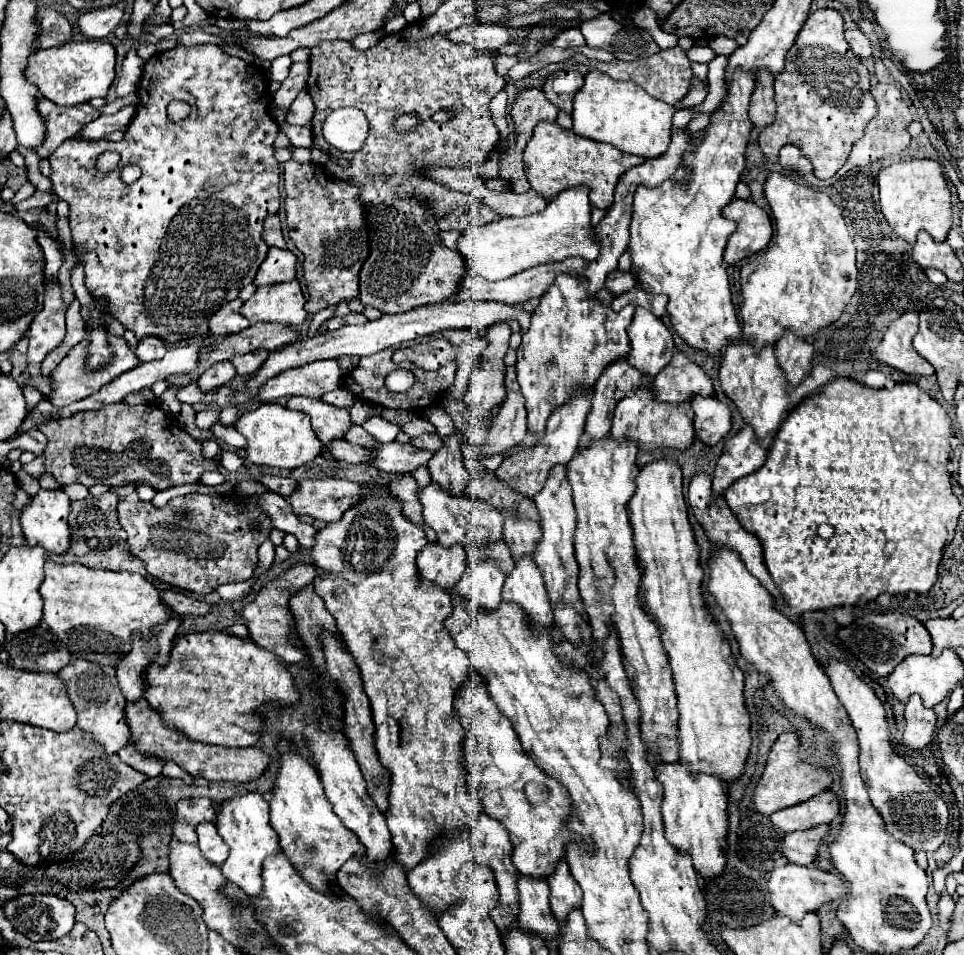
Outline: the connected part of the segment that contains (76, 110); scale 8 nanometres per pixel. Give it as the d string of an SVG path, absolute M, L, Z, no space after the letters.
M38 97L38 111L46 123L44 143L36 151L42 159L46 159L60 143L74 137L86 123L100 117L100 111L90 103L82 103L76 107L58 107L46 97Z

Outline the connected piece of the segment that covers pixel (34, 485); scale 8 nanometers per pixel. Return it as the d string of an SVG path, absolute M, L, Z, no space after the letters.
M23 470L19 471L16 474L16 479L18 483L21 484L26 493L28 493L28 495L30 495L31 497L36 495L36 493L41 489L39 481L24 472Z

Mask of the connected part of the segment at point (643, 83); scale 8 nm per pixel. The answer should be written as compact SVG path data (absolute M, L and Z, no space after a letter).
M672 47L666 51L660 51L656 55L650 55L646 59L636 59L636 61L620 61L614 59L610 63L600 63L600 61L592 61L586 59L584 55L576 55L578 61L578 69L586 75L592 67L602 69L602 73L612 75L614 79L620 81L634 81L640 87L644 87L652 97L664 101L664 103L676 103L680 101L684 95L688 95L688 91L692 89L692 79L694 79L694 71L692 71L692 61L688 59L688 51L684 51L682 47Z

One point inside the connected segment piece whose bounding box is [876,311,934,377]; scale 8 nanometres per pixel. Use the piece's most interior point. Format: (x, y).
(896, 350)

